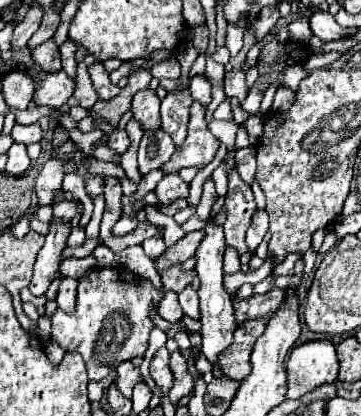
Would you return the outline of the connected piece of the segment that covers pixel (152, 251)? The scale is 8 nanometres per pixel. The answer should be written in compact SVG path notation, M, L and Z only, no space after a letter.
M161 236L145 240L145 242L143 242L143 248L145 248L145 254L147 254L149 258L157 258L157 256L161 256L161 254L167 250L167 246L165 246L165 242L163 242Z

